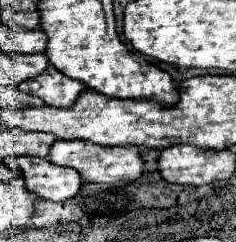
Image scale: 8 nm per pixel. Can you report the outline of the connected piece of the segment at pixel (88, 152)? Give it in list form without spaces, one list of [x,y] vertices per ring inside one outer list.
[[[56,140],[52,144],[52,154],[48,156],[50,162],[58,166],[68,166],[80,172],[84,182],[106,182],[106,184],[118,184],[118,182],[132,182],[138,180],[144,172],[144,160],[136,146],[98,146],[94,142],[84,140]]]

